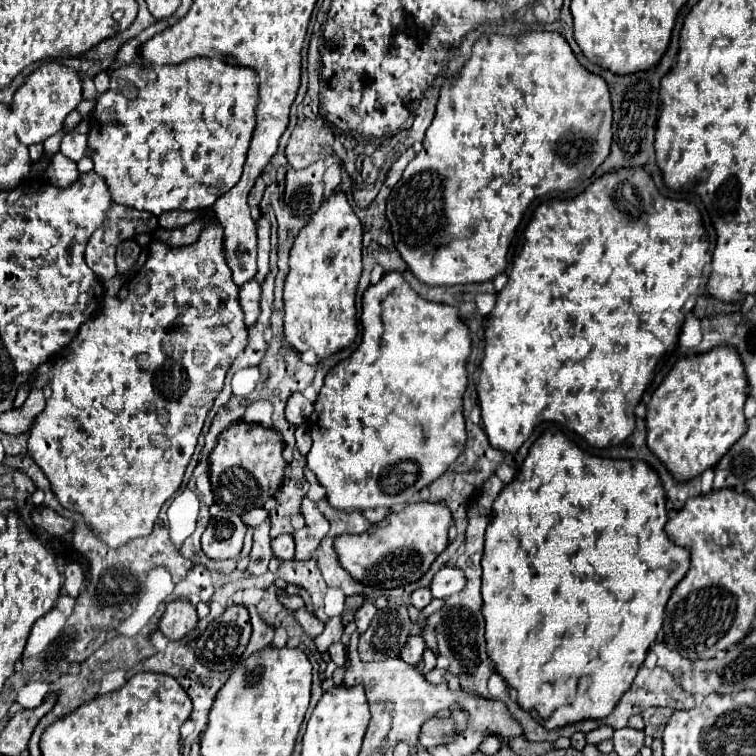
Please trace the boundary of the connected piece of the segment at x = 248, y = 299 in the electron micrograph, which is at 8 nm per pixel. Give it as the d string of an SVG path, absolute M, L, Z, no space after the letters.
M247 281L245 285L239 287L239 301L245 311L247 327L251 327L259 315L259 297L261 297L261 287L257 281Z

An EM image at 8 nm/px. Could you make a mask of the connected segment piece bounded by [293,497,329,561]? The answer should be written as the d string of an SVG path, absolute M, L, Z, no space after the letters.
M305 497L301 503L301 513L305 517L305 527L293 533L293 539L295 539L295 557L293 559L295 561L311 559L313 551L317 549L317 545L329 531L329 521L321 515L315 501Z

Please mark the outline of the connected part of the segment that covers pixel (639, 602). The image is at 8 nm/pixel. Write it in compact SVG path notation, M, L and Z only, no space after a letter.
M549 431L543 433L543 435L533 443L533 447L529 449L529 455L527 455L525 463L521 465L519 473L515 475L515 479L513 479L511 483L507 483L507 485L503 487L503 491L501 491L499 497L497 497L497 501L493 503L491 521L489 521L487 531L485 531L485 551L483 551L483 561L481 561L481 565L483 565L483 587L481 587L483 609L481 609L481 611L483 611L485 623L487 623L487 625L485 625L487 655L489 655L489 659L493 661L495 671L505 679L505 683L507 683L511 689L517 691L517 703L519 703L519 707L521 707L521 709L527 709L527 711L535 711L537 717L541 719L541 723L545 723L545 725L551 723L551 729L565 727L565 725L573 725L573 723L587 721L587 719L603 719L603 717L607 717L607 715L615 709L615 705L617 705L617 701L623 697L623 693L629 689L629 685L633 683L633 679L635 679L639 667L641 667L643 661L645 661L645 655L647 655L649 647L651 647L653 641L657 639L657 633L659 633L659 629L661 629L661 625L663 625L665 603L667 603L667 599L671 597L673 587L685 577L685 573L687 573L687 569L689 569L689 551L683 549L683 547L677 547L677 545L665 535L665 531L663 531L663 527L665 527L665 523L667 523L667 507L665 507L665 503L667 503L667 499L665 499L665 491L663 491L663 487L661 487L661 481L659 481L657 473L655 473L647 463L643 463L643 461L625 461L625 459L601 459L601 457L585 455L585 453L583 453L573 441L569 441L563 433L549 433Z

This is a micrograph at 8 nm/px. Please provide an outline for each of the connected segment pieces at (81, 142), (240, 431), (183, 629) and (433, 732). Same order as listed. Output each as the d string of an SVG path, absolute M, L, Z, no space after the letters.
M69 131L65 133L63 141L61 141L61 153L65 157L69 157L71 161L79 161L87 151L87 135L77 133L77 131Z
M243 421L227 427L221 433L213 453L209 455L209 481L215 503L221 509L229 509L237 515L243 515L255 507L263 507L265 501L275 495L283 481L283 471L287 467L281 457L283 447L285 445L281 441L281 435L269 427Z
M175 599L167 603L165 613L159 619L159 631L167 639L183 639L195 629L197 621L195 605L191 605L187 599Z
M429 719L425 721L425 725L421 727L419 733L419 745L425 749L431 749L435 745L443 745L443 743L451 743L455 739L455 725L453 719Z

